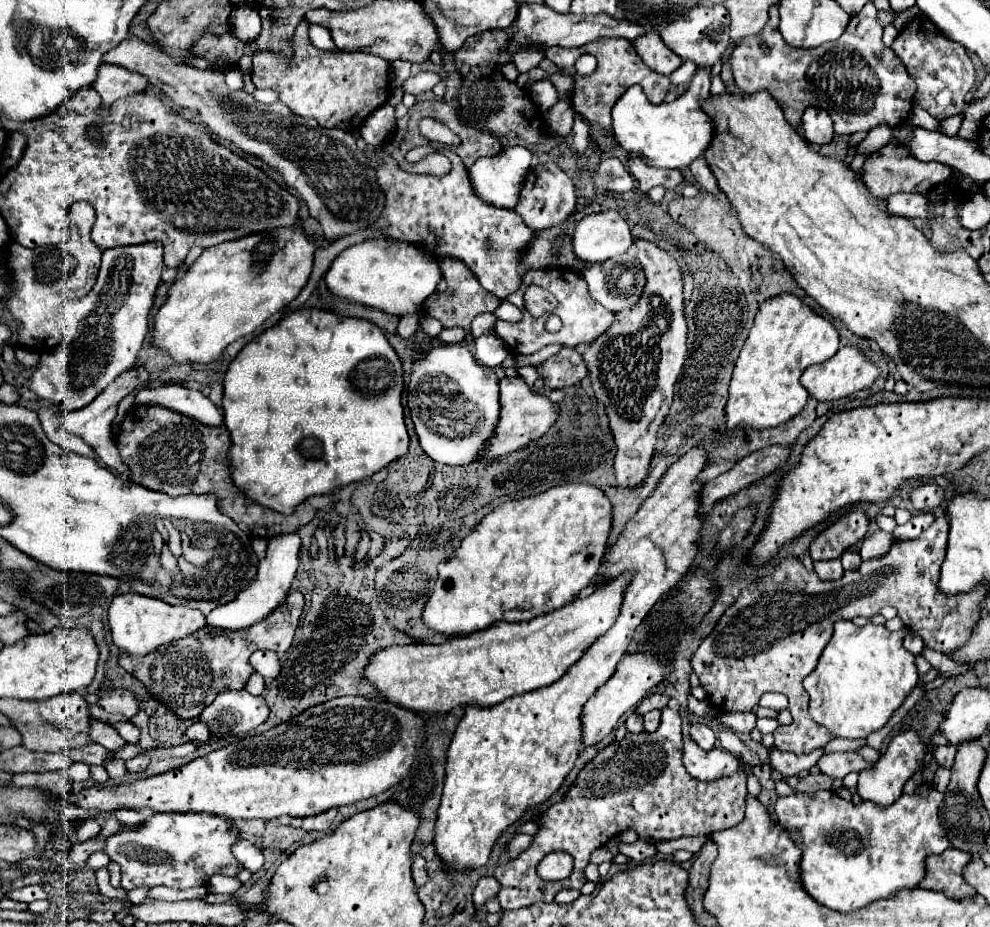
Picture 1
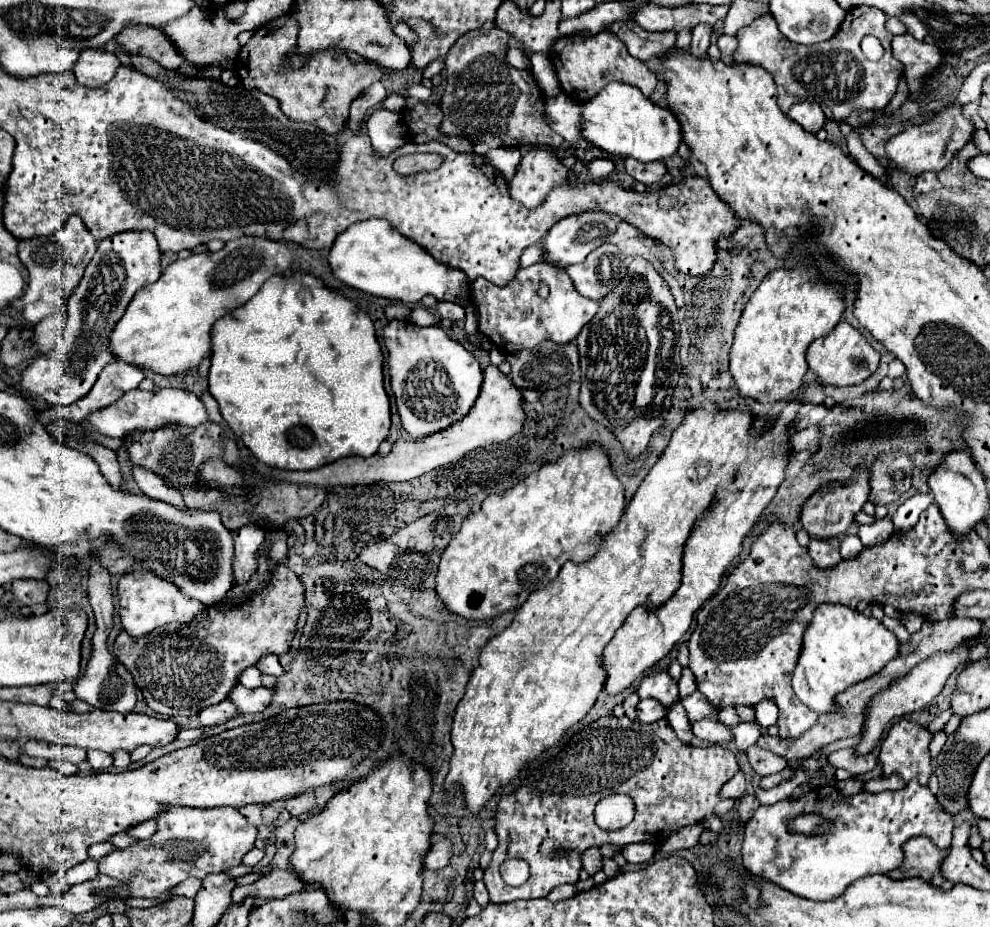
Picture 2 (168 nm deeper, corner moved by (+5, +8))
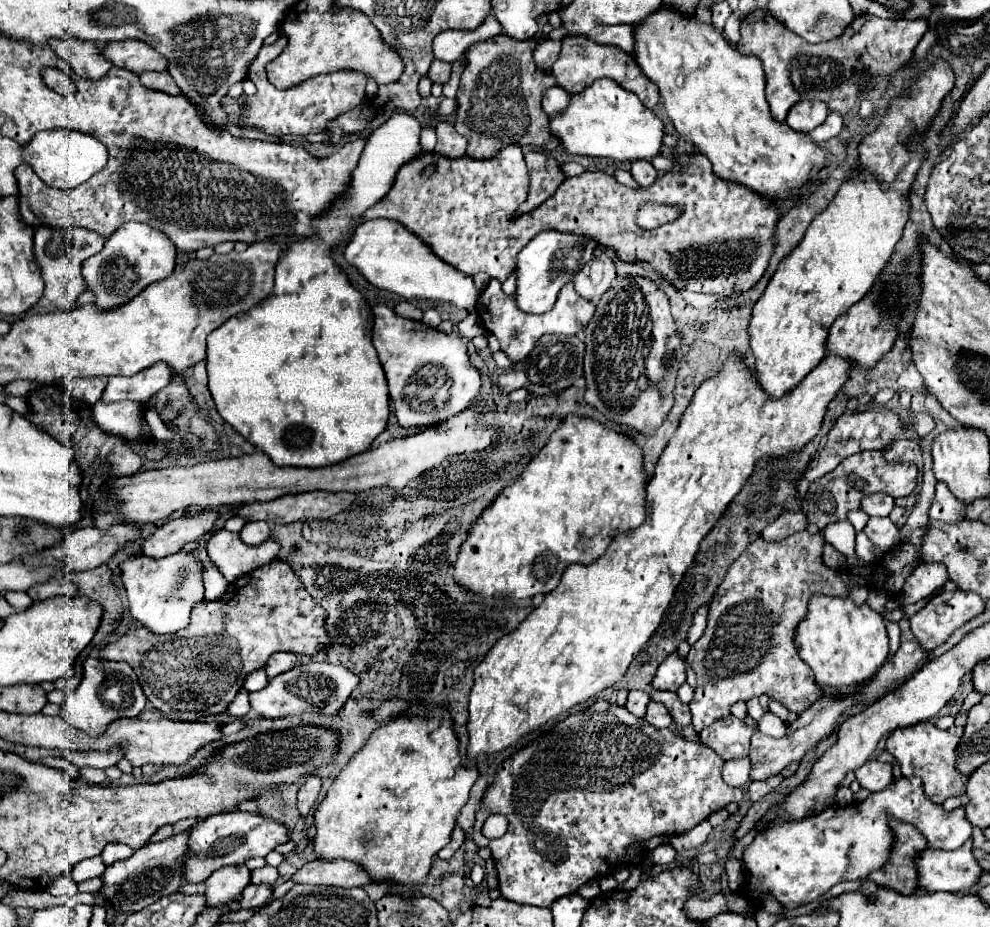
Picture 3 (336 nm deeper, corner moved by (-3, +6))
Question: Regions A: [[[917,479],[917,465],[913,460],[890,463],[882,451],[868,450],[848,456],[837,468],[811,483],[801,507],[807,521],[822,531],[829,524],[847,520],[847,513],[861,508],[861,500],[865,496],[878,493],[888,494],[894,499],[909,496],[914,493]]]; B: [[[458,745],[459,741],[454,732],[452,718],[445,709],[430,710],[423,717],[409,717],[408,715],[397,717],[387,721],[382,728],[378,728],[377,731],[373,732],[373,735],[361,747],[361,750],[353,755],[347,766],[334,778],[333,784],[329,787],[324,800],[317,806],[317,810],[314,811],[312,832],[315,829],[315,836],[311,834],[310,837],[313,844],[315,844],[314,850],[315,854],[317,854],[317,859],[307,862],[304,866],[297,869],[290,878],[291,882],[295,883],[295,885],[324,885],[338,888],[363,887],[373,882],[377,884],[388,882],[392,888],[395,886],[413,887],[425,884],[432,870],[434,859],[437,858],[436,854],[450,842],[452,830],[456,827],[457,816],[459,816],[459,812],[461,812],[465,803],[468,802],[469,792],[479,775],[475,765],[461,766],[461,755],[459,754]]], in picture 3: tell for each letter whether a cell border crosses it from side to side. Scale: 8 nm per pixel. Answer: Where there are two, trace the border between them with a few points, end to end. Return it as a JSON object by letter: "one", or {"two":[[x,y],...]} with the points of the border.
{"A":"one","B":{"two":[[317,859],[331,860],[342,858],[352,861],[364,871],[372,882]]}}

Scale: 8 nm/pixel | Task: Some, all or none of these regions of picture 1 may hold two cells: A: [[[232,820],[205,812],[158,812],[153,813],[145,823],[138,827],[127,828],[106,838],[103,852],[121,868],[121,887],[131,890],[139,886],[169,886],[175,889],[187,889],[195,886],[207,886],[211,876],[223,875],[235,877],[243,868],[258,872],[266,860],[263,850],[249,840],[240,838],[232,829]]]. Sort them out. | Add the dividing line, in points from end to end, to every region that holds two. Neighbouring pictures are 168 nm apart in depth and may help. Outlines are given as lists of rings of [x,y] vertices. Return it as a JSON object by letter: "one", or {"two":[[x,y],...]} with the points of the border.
{"A":{"two":[[238,836],[230,846],[230,851],[243,867]]}}

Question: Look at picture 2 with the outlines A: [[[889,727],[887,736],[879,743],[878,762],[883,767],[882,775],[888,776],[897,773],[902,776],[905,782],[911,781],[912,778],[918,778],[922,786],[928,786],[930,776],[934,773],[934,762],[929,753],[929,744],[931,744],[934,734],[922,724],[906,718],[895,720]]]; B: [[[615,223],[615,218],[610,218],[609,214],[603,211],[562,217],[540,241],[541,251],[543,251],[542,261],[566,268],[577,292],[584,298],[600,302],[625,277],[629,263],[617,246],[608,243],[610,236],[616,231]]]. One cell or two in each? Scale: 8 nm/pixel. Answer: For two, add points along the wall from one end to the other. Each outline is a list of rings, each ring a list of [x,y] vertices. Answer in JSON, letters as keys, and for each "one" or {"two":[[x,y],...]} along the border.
{"A":"one","B":{"two":[[607,242],[604,241],[595,247],[583,260],[572,263],[566,268]]}}

